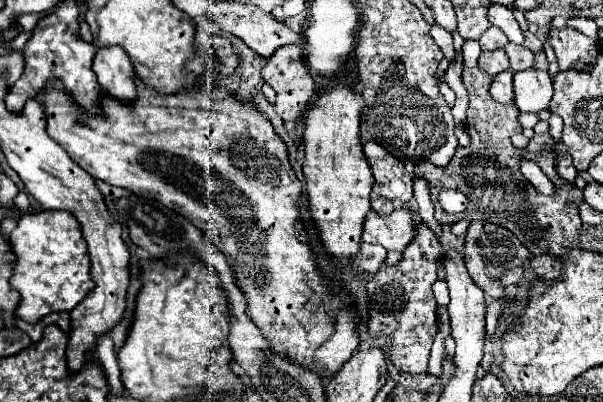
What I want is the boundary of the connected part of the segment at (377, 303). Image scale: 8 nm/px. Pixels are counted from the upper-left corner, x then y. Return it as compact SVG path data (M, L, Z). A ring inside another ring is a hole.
M419 222L419 232L415 234L415 240L407 244L403 258L395 266L381 266L379 272L373 274L373 278L367 284L369 292L369 330L375 336L391 336L389 356L397 370L421 374L427 372L427 360L429 350L433 344L433 336L437 332L437 320L435 310L437 302L431 292L433 282L437 280L437 260L441 256L441 246L433 230Z

